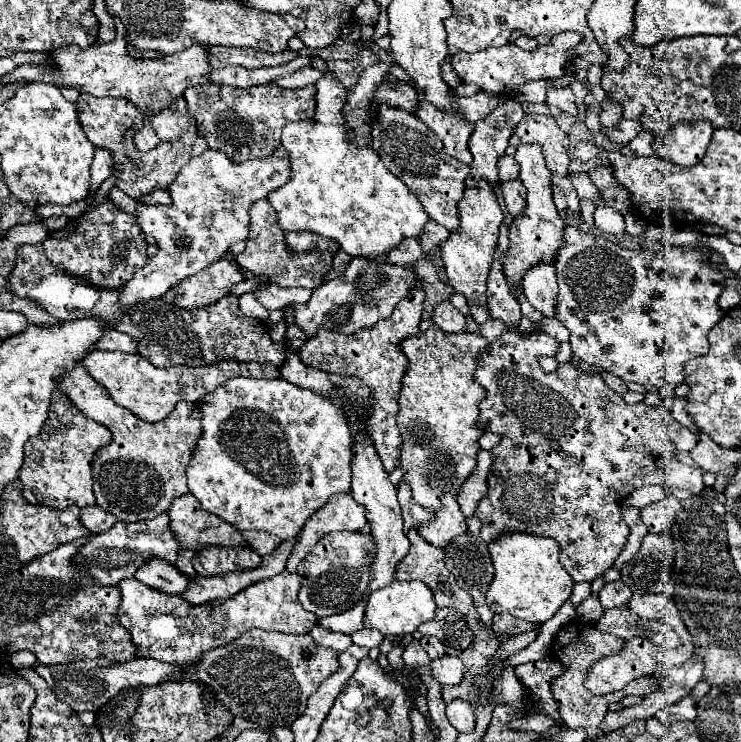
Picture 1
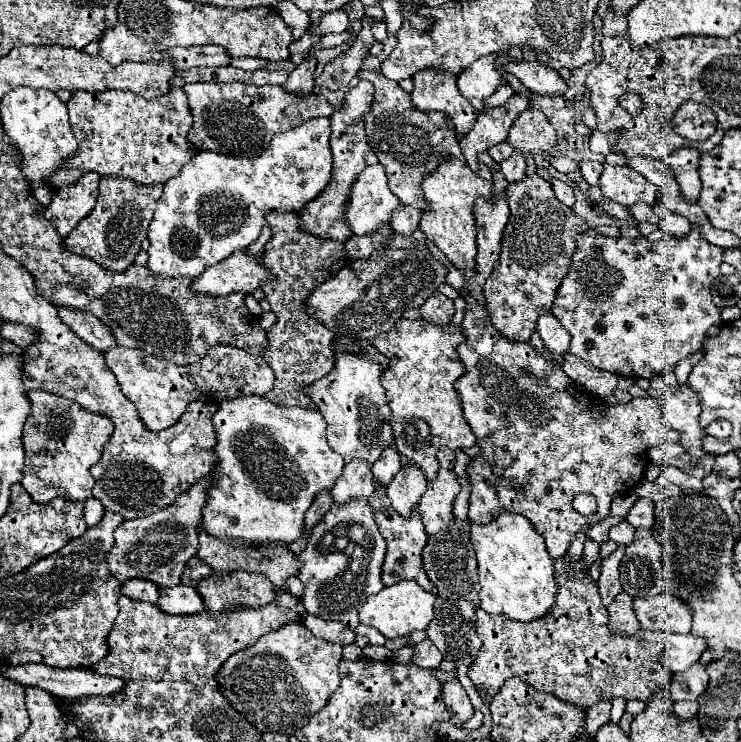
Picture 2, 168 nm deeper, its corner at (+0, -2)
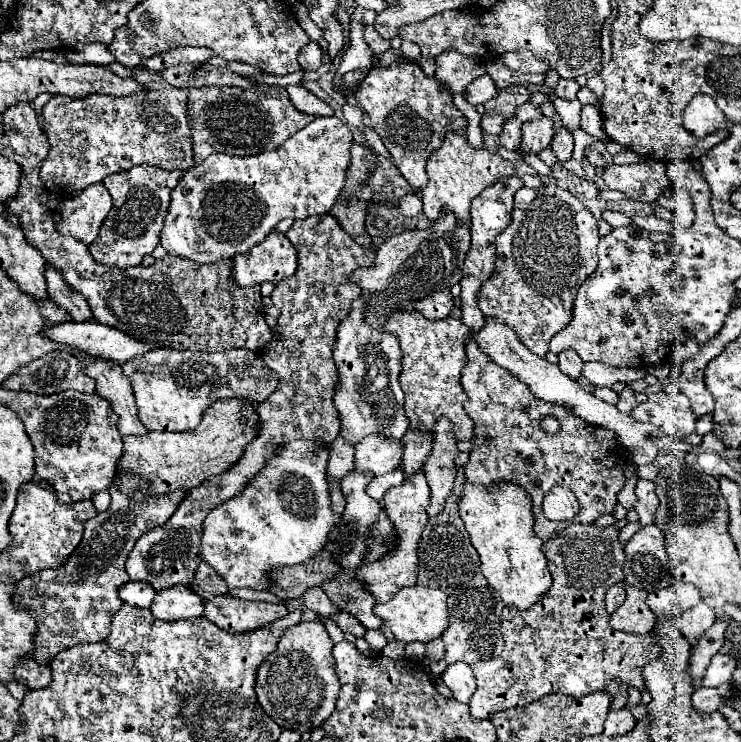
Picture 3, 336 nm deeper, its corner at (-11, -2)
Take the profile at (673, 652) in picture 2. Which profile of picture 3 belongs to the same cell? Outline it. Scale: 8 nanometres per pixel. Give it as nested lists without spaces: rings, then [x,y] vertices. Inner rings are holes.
[[[700,602],[682,614],[678,624],[680,624],[686,640],[690,644],[694,644],[696,636],[702,636],[702,632],[706,632],[714,622],[716,622],[714,610],[710,606],[706,606],[704,602]]]

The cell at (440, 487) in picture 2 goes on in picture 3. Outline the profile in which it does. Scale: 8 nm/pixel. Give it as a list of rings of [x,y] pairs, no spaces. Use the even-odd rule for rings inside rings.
[[[440,416],[434,424],[432,452],[424,460],[424,472],[428,478],[428,486],[432,490],[428,516],[436,516],[444,508],[444,502],[452,492],[452,484],[456,478],[456,466],[454,466],[456,456],[458,448],[456,448],[456,438],[452,434],[452,422],[446,416]]]

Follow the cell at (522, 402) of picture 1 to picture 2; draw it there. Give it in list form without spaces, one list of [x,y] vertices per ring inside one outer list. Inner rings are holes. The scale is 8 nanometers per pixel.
[[[495,198],[495,204],[485,204],[485,200],[477,200],[477,208],[475,208],[475,216],[477,216],[477,276],[469,282],[465,282],[463,286],[463,298],[467,300],[467,310],[465,310],[465,318],[463,318],[463,324],[461,324],[461,330],[463,334],[467,336],[467,340],[459,346],[459,356],[467,368],[465,376],[461,376],[461,380],[457,382],[457,392],[461,394],[461,402],[463,402],[463,414],[465,414],[465,420],[469,422],[473,434],[477,436],[477,444],[483,448],[483,452],[479,456],[475,456],[467,468],[469,476],[471,476],[471,498],[469,498],[469,520],[473,524],[489,524],[493,520],[493,516],[499,516],[501,512],[515,512],[515,514],[523,514],[525,518],[529,518],[533,522],[533,526],[537,528],[537,532],[541,532],[541,536],[545,538],[545,544],[547,544],[547,552],[553,556],[553,558],[563,558],[571,546],[571,542],[575,540],[575,536],[583,530],[583,528],[589,528],[593,524],[599,524],[601,520],[605,520],[609,516],[609,510],[611,510],[611,502],[615,496],[619,494],[631,494],[637,484],[641,482],[647,466],[649,466],[649,456],[647,452],[657,446],[657,444],[663,444],[663,442],[671,442],[675,440],[675,436],[679,434],[677,430],[669,428],[667,424],[663,424],[663,400],[657,400],[657,398],[633,398],[629,404],[617,404],[617,406],[609,406],[605,404],[603,398],[583,390],[579,384],[575,384],[559,366],[557,360],[553,358],[547,358],[543,354],[539,354],[531,342],[523,342],[523,340],[509,340],[505,336],[501,336],[497,332],[497,328],[493,328],[491,324],[491,316],[485,308],[485,294],[483,294],[483,284],[485,280],[491,276],[493,268],[499,266],[499,254],[501,254],[501,242],[503,242],[503,230],[505,230],[505,224],[509,220],[509,206],[505,200],[497,200]],[[579,494],[591,494],[597,498],[597,512],[589,514],[589,516],[583,516],[579,514],[575,508],[573,508],[573,498],[579,496]]]

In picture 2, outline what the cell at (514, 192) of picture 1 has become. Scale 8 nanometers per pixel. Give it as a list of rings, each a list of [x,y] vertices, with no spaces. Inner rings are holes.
[[[513,152],[513,156],[505,162],[501,162],[501,172],[505,176],[505,180],[509,184],[515,184],[515,182],[521,182],[523,176],[525,176],[525,154],[523,152]]]

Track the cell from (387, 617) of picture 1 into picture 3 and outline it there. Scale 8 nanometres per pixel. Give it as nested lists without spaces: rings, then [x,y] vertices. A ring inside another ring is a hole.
[[[410,586],[400,588],[388,602],[376,604],[374,614],[384,620],[384,626],[392,630],[396,640],[408,644],[408,642],[432,642],[434,638],[440,638],[444,630],[448,628],[448,608],[446,608],[446,594],[442,590],[432,590],[426,586]]]

